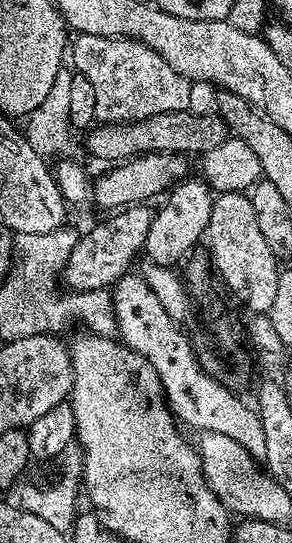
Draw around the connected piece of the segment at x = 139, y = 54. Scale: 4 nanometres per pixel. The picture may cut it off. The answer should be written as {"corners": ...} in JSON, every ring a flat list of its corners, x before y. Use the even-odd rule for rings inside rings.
{"corners":[[77,34,76,40,70,43,70,63,74,68,75,74,86,77,86,81,90,81,90,86,94,89,94,113,96,114,96,123,133,123,139,119,145,119,151,115,158,113,170,113,171,111,186,111,193,105,192,103,192,87,193,84,186,77,182,77,182,73,174,73,174,69,170,69,170,65,166,65,166,61,162,61,162,57,158,57,156,53,144,43,139,43,137,39,115,39,114,37,98,37,97,35]]}

